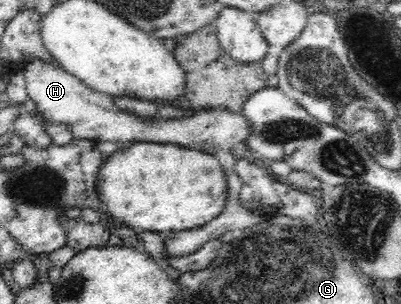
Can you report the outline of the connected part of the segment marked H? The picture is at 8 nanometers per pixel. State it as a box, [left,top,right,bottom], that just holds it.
[17,55,250,151]

